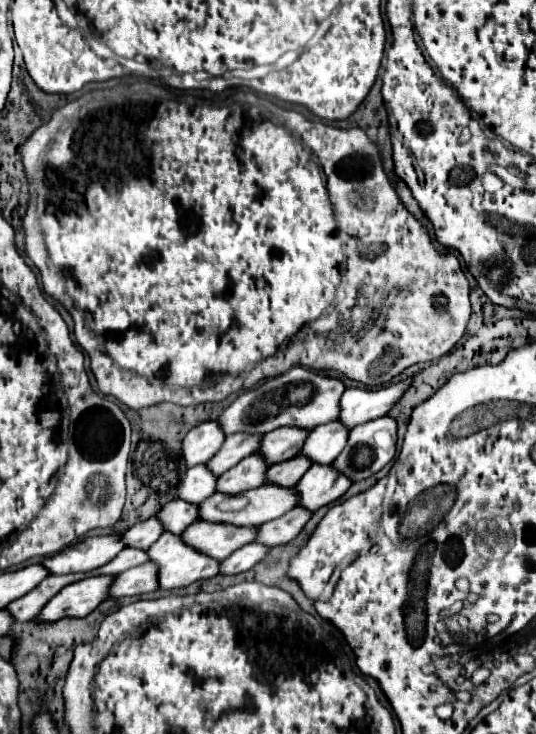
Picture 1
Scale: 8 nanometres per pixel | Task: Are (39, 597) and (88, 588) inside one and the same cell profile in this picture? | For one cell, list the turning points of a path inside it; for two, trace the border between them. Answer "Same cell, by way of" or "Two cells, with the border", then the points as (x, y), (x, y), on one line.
Two cells, with the border (35, 619), (43, 612), (48, 601), (60, 593), (64, 587), (96, 575), (116, 576)

